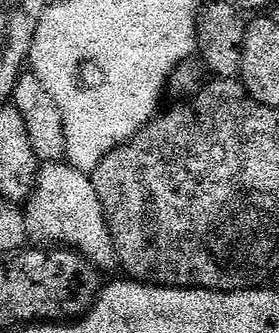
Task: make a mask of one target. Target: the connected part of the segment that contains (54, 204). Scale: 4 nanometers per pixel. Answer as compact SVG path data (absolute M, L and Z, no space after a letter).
M47 163L40 168L35 189L31 192L31 198L25 202L25 227L28 242L36 246L66 247L83 254L100 271L116 268L115 244L107 226L107 216L103 214L101 199L97 199L97 191L93 187L90 176L73 168L70 163Z

